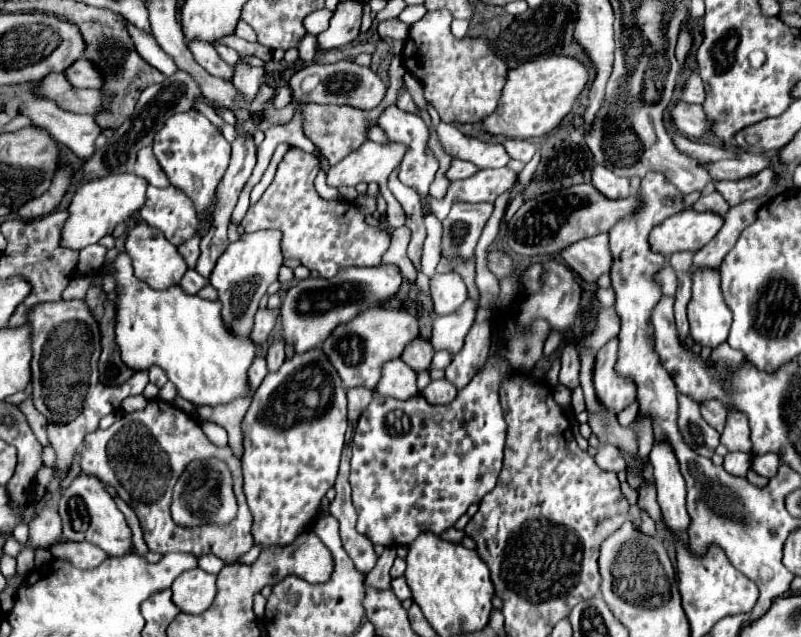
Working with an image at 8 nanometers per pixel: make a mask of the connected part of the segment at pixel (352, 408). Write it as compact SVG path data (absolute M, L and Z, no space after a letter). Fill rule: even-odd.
M367 387L347 389L347 421L349 421L349 427L347 427L347 445L351 441L351 435L353 435L353 429L355 429L355 423L357 423L359 415L371 403L371 399L373 399L373 393L367 391Z

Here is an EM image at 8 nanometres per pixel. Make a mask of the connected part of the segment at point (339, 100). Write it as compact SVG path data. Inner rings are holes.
M339 61L333 65L309 65L299 69L291 79L289 85L295 93L295 99L303 103L321 103L321 105L351 105L357 109L373 109L385 97L387 85L373 73L369 67L361 67L355 61Z

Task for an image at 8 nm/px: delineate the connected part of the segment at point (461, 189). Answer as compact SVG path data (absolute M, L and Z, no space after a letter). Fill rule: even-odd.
M483 169L477 175L463 179L463 181L451 181L449 191L443 199L433 199L429 197L429 207L433 215L443 221L453 205L453 201L469 201L469 203L479 203L479 201L495 201L499 195L505 191L513 189L517 183L517 173L511 169Z

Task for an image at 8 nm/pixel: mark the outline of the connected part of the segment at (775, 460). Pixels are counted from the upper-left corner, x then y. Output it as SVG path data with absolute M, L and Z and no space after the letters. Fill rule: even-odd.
M775 453L755 455L755 457L753 457L753 469L755 469L759 475L767 477L767 479L775 477L775 475L777 475L777 469L779 469L779 455L775 455Z

